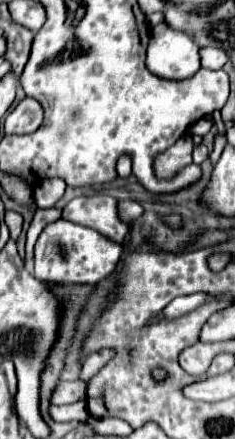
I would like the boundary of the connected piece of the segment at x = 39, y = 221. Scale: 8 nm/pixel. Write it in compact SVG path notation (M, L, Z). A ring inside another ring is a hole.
M56 207L38 209L35 212L35 218L32 219L31 228L27 232L27 256L25 256L27 264L33 264L33 246L35 246L35 240L38 239L39 234L47 224L61 217L61 212L62 209Z

